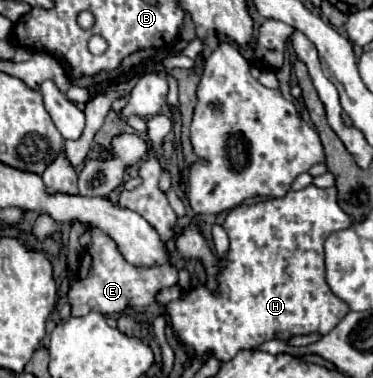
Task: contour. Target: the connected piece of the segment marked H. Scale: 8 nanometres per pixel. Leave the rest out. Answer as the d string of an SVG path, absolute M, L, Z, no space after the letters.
M306 186L304 190L298 190L298 192L288 192L284 198L274 198L274 200L266 200L266 202L258 202L258 204L252 204L252 206L238 206L234 208L228 216L226 216L226 222L224 222L224 230L228 232L228 238L230 238L230 250L228 250L228 258L222 262L222 272L220 272L220 292L214 296L210 290L206 290L204 286L200 288L194 288L190 290L186 296L174 300L174 302L168 302L166 304L166 312L170 316L170 322L172 322L172 328L176 330L176 334L182 338L184 344L192 346L196 350L196 354L206 360L212 352L212 356L216 356L218 360L222 362L228 362L232 360L240 350L246 350L246 348L252 348L252 346L258 346L262 344L264 340L272 340L272 338L280 338L280 340L288 340L296 334L312 334L312 332L318 332L318 334L328 334L348 312L348 304L344 300L340 300L332 290L330 286L326 284L326 278L324 278L324 242L326 238L332 234L332 232L338 232L338 230L344 230L352 224L352 218L338 206L338 200L336 200L336 188L316 188L316 186Z

